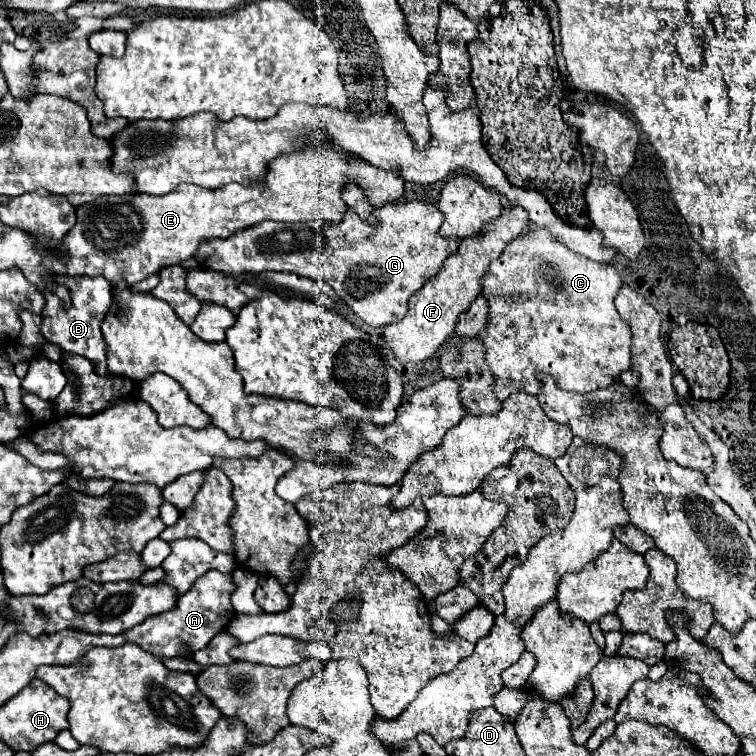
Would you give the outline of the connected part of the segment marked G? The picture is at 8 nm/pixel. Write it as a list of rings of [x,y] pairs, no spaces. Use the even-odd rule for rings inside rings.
[[[410,200],[410,202],[390,202],[378,208],[376,212],[380,224],[370,226],[368,222],[360,220],[358,214],[348,208],[344,212],[342,222],[300,222],[300,224],[276,224],[276,222],[262,222],[260,226],[244,228],[230,238],[224,240],[210,240],[208,244],[200,244],[200,258],[202,268],[212,268],[226,276],[240,276],[246,272],[294,272],[300,276],[308,276],[314,280],[328,282],[336,294],[356,312],[372,328],[382,328],[392,322],[400,322],[406,314],[408,298],[422,288],[428,276],[434,276],[440,270],[440,264],[458,248],[456,238],[442,238],[438,228],[442,224],[442,212],[436,204]]]

